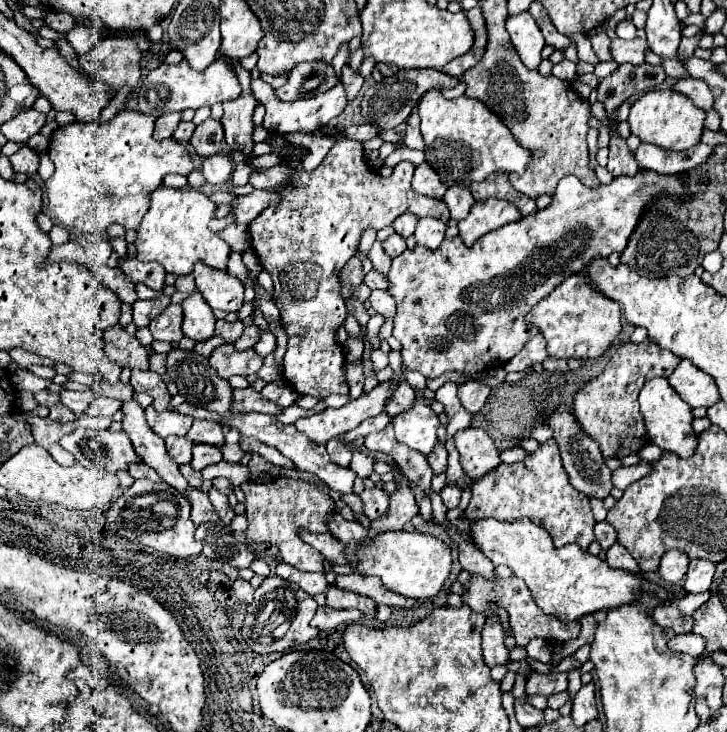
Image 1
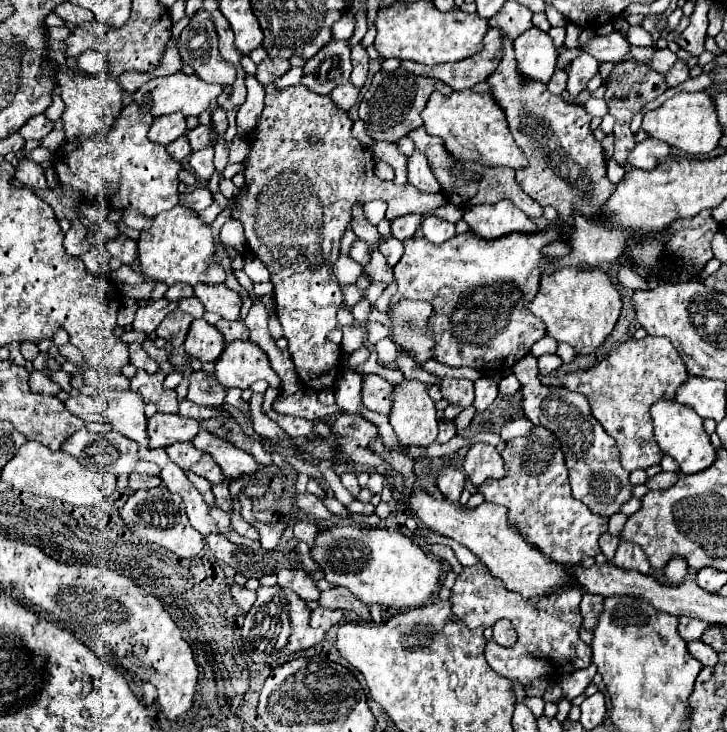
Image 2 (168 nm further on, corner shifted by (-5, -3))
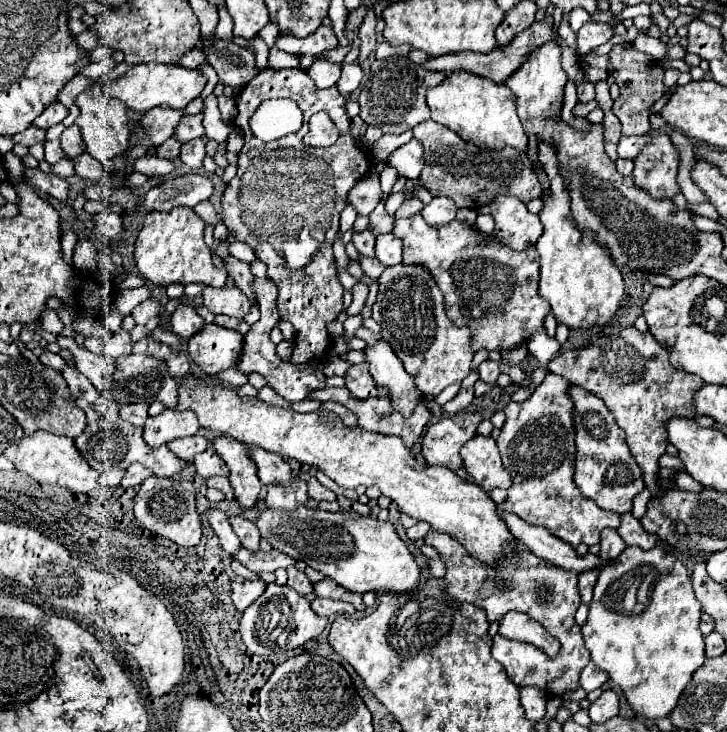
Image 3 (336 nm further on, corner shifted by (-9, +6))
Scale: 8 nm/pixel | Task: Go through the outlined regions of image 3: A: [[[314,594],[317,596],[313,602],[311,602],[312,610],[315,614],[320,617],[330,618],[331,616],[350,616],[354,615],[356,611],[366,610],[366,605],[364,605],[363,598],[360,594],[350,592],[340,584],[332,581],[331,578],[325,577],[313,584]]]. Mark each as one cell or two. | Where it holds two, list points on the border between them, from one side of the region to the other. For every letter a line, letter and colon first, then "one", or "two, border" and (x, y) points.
A: two, border (317, 597), (342, 599), (349, 602), (357, 610)

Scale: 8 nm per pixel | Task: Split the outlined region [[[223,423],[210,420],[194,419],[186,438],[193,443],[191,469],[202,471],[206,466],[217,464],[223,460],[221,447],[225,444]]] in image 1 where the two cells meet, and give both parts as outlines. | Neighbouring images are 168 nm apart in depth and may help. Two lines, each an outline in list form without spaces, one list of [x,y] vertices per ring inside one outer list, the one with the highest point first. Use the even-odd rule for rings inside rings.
[[[194,419],[191,429],[187,432],[186,438],[193,445],[202,443],[203,445],[215,446],[216,449],[221,449],[225,444],[225,429],[223,423],[218,423],[210,420]]]
[[[197,443],[192,446],[192,459],[191,469],[196,471],[202,471],[206,466],[211,464],[217,464],[223,460],[223,456],[220,449],[216,449],[215,446],[203,445]]]

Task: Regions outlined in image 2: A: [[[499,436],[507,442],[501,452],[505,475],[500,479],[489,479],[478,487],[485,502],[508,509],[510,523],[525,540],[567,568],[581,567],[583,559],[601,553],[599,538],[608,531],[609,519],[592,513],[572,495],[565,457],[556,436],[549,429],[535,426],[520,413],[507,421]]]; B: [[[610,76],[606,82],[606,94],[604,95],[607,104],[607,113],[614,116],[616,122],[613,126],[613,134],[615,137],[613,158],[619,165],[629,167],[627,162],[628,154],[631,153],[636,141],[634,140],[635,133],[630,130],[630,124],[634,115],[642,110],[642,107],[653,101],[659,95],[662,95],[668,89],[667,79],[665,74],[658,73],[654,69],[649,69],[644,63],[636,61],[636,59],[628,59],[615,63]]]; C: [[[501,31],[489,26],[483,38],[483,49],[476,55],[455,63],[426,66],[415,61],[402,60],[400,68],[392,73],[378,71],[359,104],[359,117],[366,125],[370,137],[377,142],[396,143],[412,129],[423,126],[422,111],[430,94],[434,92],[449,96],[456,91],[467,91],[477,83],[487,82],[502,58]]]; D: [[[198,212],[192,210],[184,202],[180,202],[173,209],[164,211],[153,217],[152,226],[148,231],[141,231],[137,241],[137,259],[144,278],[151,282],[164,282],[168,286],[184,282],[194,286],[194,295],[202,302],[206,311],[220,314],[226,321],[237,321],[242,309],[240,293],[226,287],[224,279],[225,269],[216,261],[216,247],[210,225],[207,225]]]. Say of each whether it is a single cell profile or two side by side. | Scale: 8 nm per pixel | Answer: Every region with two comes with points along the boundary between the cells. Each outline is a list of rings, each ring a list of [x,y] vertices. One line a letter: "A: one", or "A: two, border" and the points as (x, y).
A: two, border (535, 426), (530, 435), (511, 438), (507, 442)
B: one
C: two, border (400, 68), (402, 67), (416, 74), (432, 76), (455, 89)
D: two, border (223, 282), (200, 282), (194, 286)

